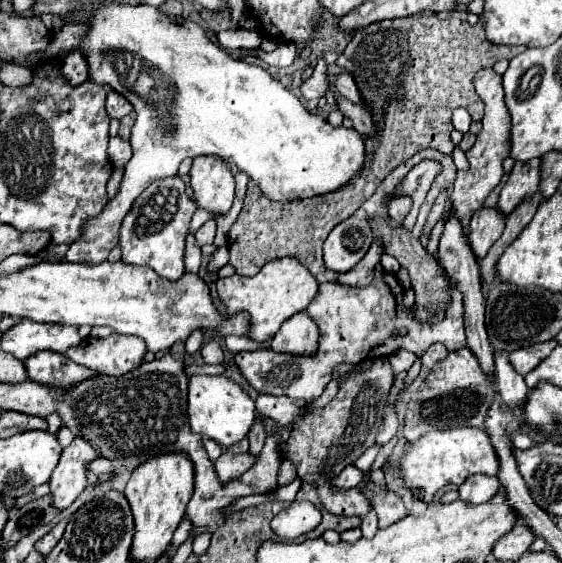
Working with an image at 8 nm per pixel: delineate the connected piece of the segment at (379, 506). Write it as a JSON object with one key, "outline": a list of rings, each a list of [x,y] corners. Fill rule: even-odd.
{"outline":[[[370,482],[366,484],[366,496],[372,500],[376,514],[378,514],[378,526],[390,526],[394,522],[398,522],[400,518],[404,518],[408,514],[408,510],[404,508],[402,500],[394,494],[394,492],[382,492],[376,488],[376,494],[372,494],[372,486]]]}

